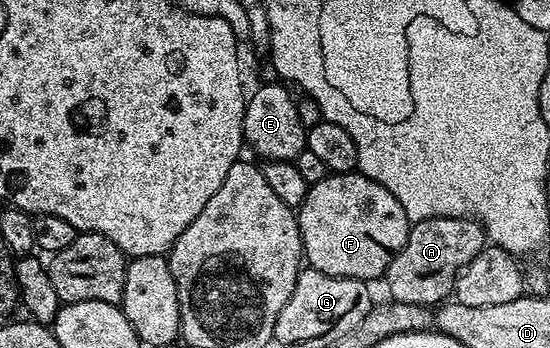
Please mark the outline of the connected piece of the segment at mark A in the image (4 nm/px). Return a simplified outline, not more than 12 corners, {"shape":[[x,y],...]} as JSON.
{"shape":[[478,219],[414,224],[387,267],[392,300],[434,308],[488,242]]}

